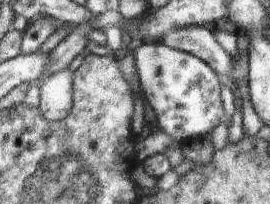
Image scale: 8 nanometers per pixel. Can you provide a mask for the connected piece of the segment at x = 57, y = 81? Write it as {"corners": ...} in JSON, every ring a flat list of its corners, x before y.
{"corners":[[68,69,49,76,39,86,39,112,50,122,58,122,70,114,73,105,72,78]]}

